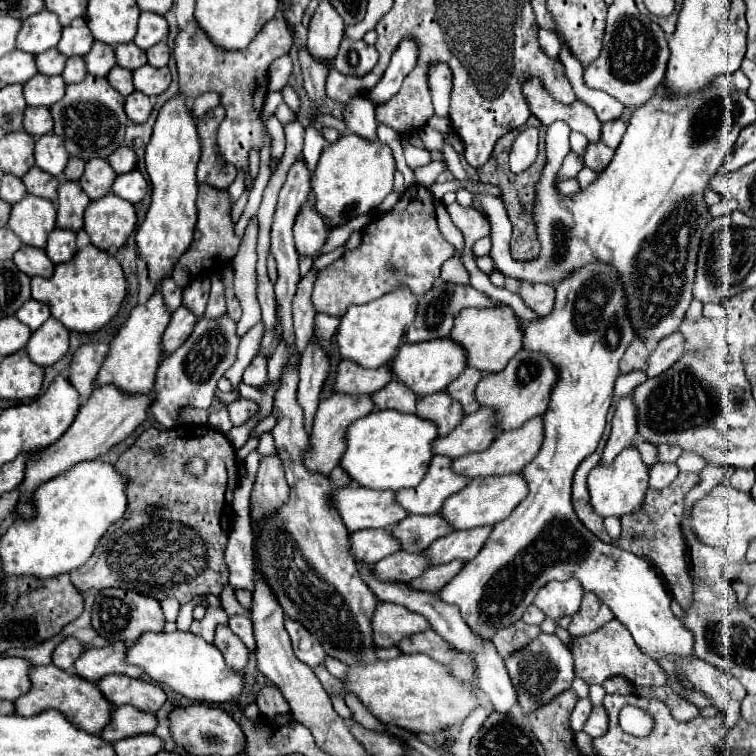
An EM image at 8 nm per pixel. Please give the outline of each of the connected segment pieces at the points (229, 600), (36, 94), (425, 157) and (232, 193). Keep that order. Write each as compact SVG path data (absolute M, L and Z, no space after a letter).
M229 585L221 593L221 601L223 601L223 607L225 607L229 617L233 617L233 615L249 615L247 609L241 609L241 605L237 605L235 593L233 593L233 589L229 589Z
M37 73L23 85L23 93L25 93L25 101L28 106L50 107L63 97L65 81L61 75L47 77L47 75Z
M405 147L403 149L405 153L405 159L407 159L407 165L415 171L423 165L429 165L431 163L431 153L427 149L417 149L417 147Z
M243 170L238 171L235 181L230 185L227 191L233 203L235 203L237 199L239 199L239 197L244 193L245 172Z

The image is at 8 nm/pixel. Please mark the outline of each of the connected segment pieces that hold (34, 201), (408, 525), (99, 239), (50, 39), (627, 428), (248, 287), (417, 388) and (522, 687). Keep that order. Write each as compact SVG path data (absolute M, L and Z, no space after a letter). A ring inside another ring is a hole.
M27 195L21 203L13 205L9 229L23 241L23 245L45 247L47 235L55 227L55 207L51 201Z
M439 513L435 515L409 515L405 521L397 523L391 533L399 537L403 551L409 553L421 553L425 551L435 539L447 535L453 531L447 519L443 519Z
M113 193L91 201L85 209L85 231L89 233L91 243L103 251L123 247L135 229L135 223L135 207Z
M41 11L23 21L23 27L17 35L17 49L39 55L59 43L61 37L61 25L57 21L57 15L51 11Z
M625 395L617 401L611 425L611 435L603 451L603 463L611 463L637 437L637 405L633 395Z
M253 217L249 221L249 227L245 229L243 245L239 253L233 257L233 271L235 271L235 295L241 301L243 315L237 323L237 337L243 337L259 319L261 319L261 307L257 301L257 273L255 273L255 263L257 263L257 219Z
M441 337L423 343L405 343L405 349L401 349L401 353L397 353L397 357L391 361L391 371L419 397L425 397L437 391L445 391L447 385L453 383L467 369L465 355L467 351L459 343L453 343L451 337Z
M539 633L539 637L533 639L525 649L519 649L511 657L507 657L505 667L509 671L513 687L517 691L519 711L525 717L529 717L533 713L533 709L547 705L559 693L567 691L575 679L573 657L571 657L569 647L557 635L547 635L547 633Z

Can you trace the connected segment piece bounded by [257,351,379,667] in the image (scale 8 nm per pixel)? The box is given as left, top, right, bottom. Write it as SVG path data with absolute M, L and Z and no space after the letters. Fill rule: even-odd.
M291 351L289 363L283 367L283 377L281 377L281 389L277 391L275 403L273 403L273 415L277 423L271 430L277 453L279 454L285 477L291 495L289 503L285 503L273 517L265 519L261 523L261 535L257 543L257 555L261 561L261 571L265 573L269 585L273 585L273 593L277 593L277 599L281 601L281 607L287 617L299 621L305 625L313 635L319 637L319 641L325 647L325 653L347 663L349 667L353 665L367 665L377 661L375 649L377 645L373 643L373 629L371 629L371 619L375 615L375 609L379 605L379 599L371 593L371 589L361 581L355 561L349 553L349 535L347 529L333 507L333 489L329 485L329 479L321 473L313 473L311 469L305 467L305 453L309 453L309 435L303 429L303 409L297 403L297 353Z

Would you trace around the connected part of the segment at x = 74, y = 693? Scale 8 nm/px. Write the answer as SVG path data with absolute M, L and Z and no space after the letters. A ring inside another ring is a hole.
M55 665L33 667L29 675L31 675L31 681L33 681L33 687L31 687L29 693L21 695L15 701L17 715L31 717L31 715L39 715L47 709L57 709L89 733L101 733L101 729L105 729L105 725L109 725L109 721L113 717L113 711L117 707L113 707L113 703L109 699L105 699L105 695L99 693L99 687L95 683L91 683L91 681L87 681L87 679L75 675L75 673L67 673L63 669L57 669Z

